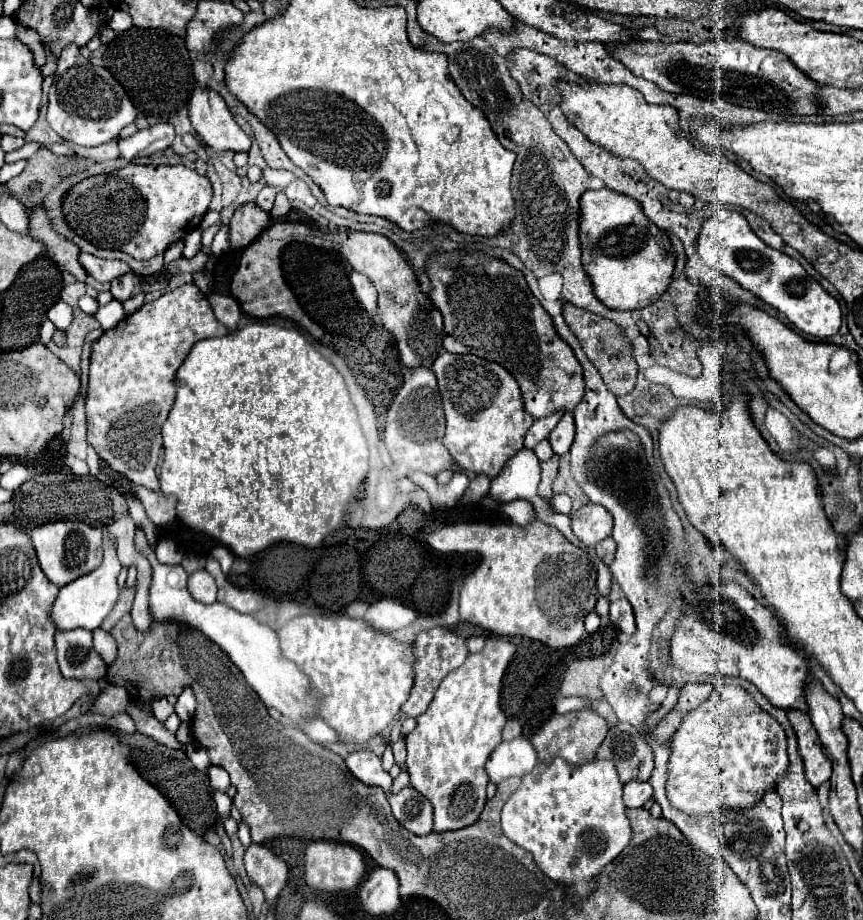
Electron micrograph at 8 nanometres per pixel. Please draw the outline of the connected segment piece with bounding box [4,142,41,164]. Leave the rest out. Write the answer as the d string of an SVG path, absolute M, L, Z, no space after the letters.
M26 143L21 148L12 151L9 154L5 154L4 160L6 160L7 164L14 163L19 160L26 160L34 155L40 148L41 145L38 143Z

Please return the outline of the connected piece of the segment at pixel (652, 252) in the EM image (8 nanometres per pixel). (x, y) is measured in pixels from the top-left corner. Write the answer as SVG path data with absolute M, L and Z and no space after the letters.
M589 189L581 197L581 251L593 291L609 309L635 311L661 299L671 283L675 251L665 231L649 221L639 201L609 189Z

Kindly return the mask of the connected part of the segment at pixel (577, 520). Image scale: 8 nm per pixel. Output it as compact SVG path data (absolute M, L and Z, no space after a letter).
M583 505L571 515L571 531L585 547L595 547L611 535L613 519L601 505Z

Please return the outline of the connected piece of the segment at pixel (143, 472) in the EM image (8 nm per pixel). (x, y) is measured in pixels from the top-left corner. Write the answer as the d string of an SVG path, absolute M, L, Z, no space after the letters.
M185 283L161 295L157 301L145 303L141 309L119 321L117 327L103 331L103 335L91 345L89 383L87 383L87 401L85 401L87 443L95 447L97 455L113 471L119 471L135 485L143 485L155 493L159 491L155 465L157 465L159 449L163 445L161 425L165 423L167 413L173 405L173 395L175 395L175 387L171 383L173 375L197 341L209 337L223 337L223 335L227 335L227 329L213 317L207 297L197 289L195 283Z

